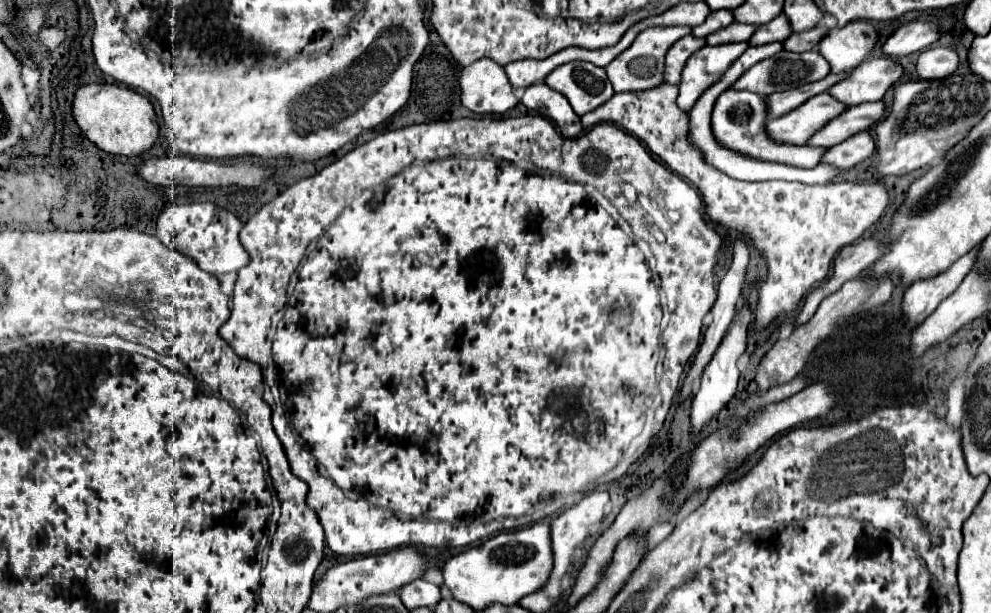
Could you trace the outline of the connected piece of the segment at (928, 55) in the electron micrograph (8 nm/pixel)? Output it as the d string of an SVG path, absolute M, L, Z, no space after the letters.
M929 48L919 54L915 72L919 80L937 80L953 74L959 66L957 52L951 48Z

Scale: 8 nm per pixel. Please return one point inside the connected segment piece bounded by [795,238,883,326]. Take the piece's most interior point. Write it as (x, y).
(852, 259)

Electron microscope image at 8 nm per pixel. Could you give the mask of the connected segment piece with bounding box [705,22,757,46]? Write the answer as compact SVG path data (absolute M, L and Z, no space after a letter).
M733 22L725 30L717 30L717 34L709 34L709 38L705 38L705 40L709 46L717 46L717 44L725 44L725 42L749 42L755 28L757 26Z

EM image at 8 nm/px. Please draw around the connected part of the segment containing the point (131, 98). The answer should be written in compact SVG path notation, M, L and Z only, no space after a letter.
M85 84L75 92L73 116L87 138L109 154L141 156L151 150L159 140L159 124L151 102L117 84Z

